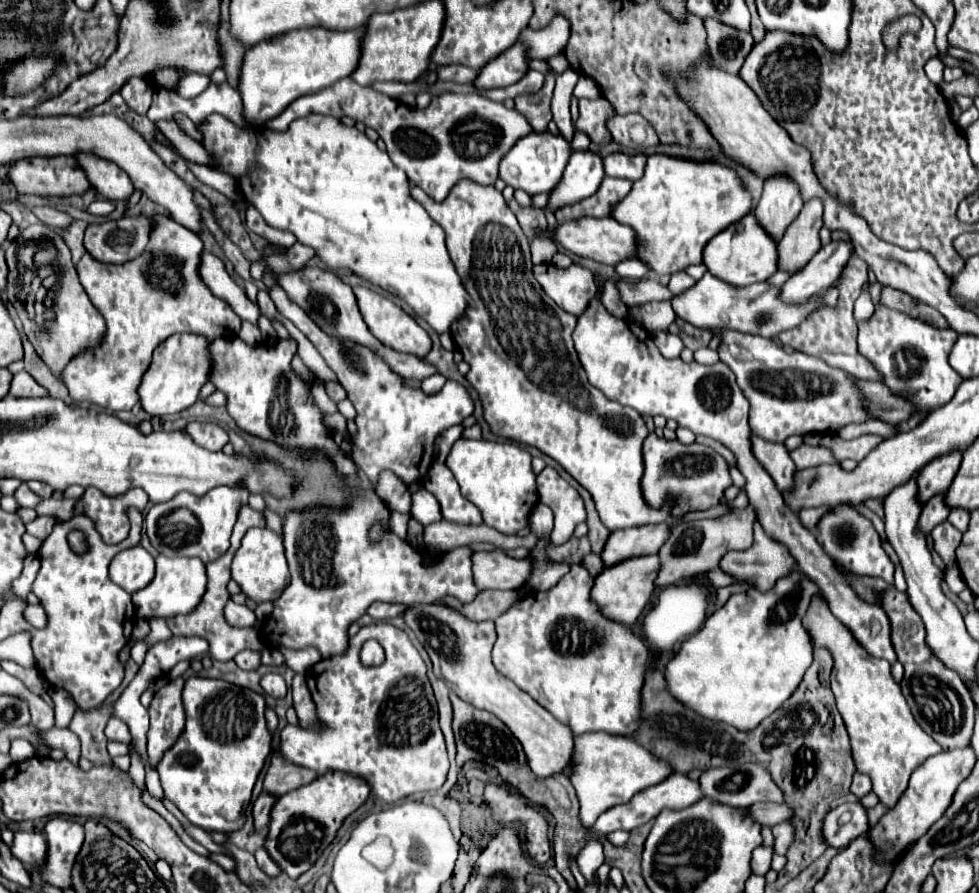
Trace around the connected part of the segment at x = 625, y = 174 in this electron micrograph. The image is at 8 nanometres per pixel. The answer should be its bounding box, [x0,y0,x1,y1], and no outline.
[605,152,647,180]

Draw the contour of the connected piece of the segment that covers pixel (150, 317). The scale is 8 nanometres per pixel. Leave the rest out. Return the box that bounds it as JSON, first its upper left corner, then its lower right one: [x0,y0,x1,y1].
[63,214,241,412]

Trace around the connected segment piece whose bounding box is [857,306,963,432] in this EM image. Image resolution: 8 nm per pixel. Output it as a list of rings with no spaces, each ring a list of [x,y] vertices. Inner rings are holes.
[[[887,306],[877,308],[871,320],[859,322],[859,354],[863,354],[875,370],[879,370],[881,382],[891,390],[891,394],[903,396],[915,406],[911,418],[897,424],[897,432],[913,430],[931,410],[947,404],[955,396],[963,378],[959,378],[959,374],[949,366],[947,358],[957,336],[959,334],[951,328],[933,328]]]

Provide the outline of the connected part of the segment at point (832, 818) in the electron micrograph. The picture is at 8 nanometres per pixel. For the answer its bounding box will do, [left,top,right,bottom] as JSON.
[823,802,867,848]

